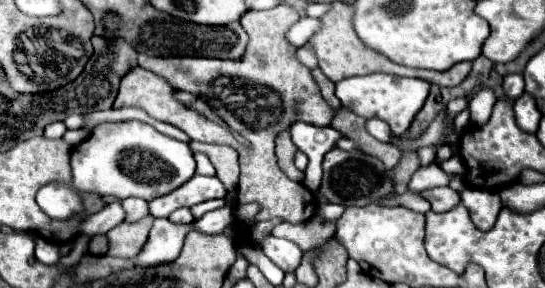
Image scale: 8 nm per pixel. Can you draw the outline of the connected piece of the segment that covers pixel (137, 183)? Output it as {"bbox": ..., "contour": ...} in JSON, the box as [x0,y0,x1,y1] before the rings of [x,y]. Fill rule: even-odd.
{"bbox":[36,120,194,218],"contour":[[[128,120],[98,124],[92,134],[76,144],[70,152],[72,181],[70,184],[47,184],[36,195],[36,202],[50,218],[66,218],[82,212],[80,193],[101,196],[142,198],[146,202],[166,196],[194,176],[194,158],[188,144],[160,134],[152,126]]]}

